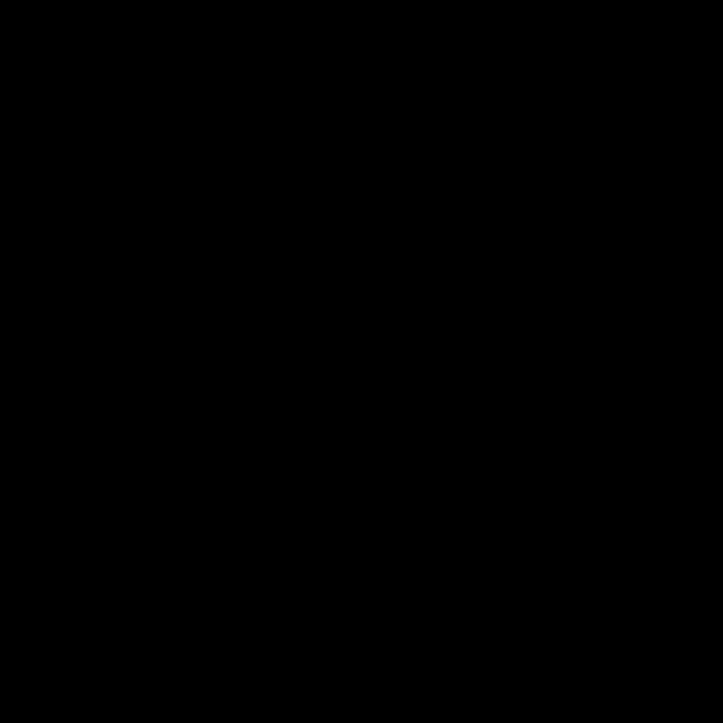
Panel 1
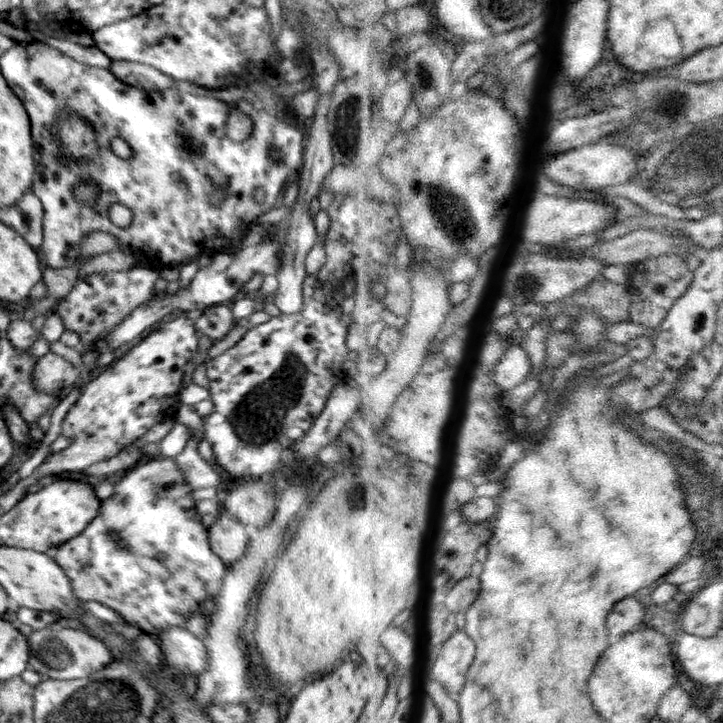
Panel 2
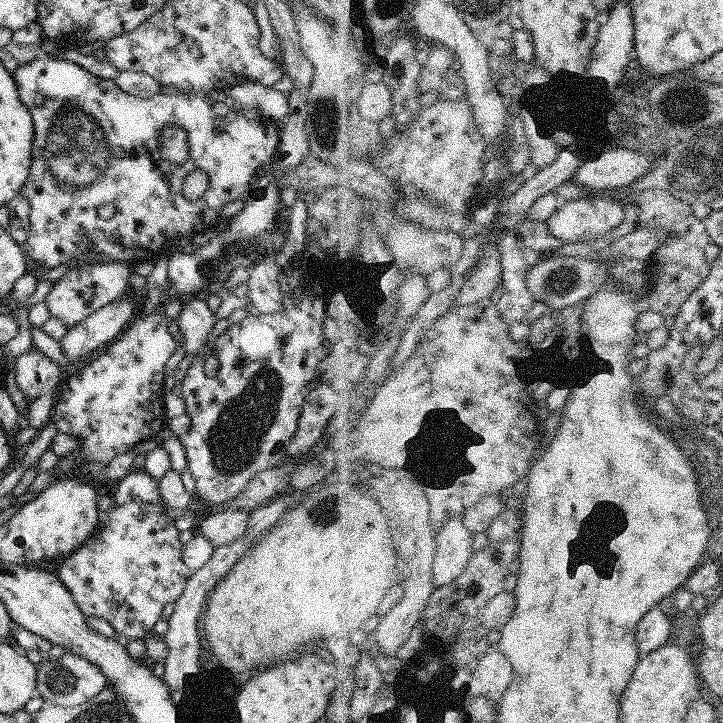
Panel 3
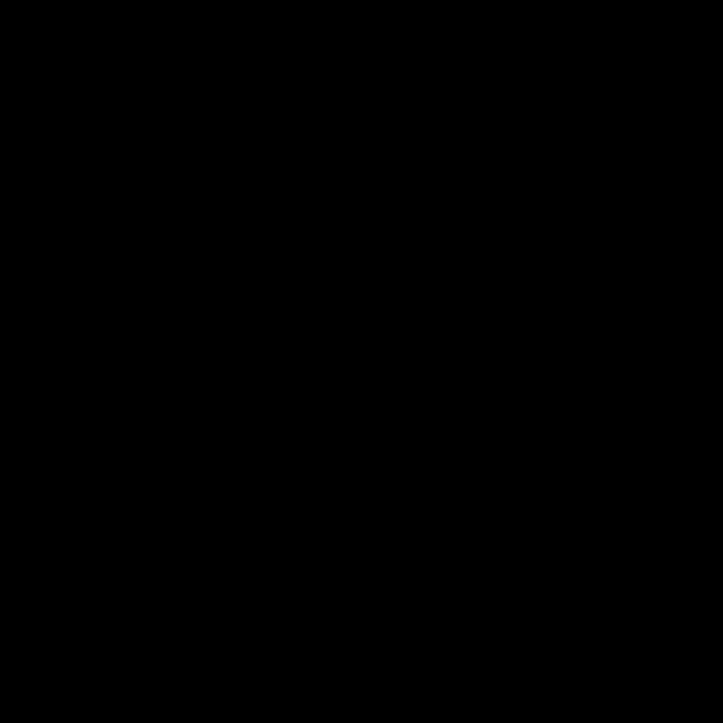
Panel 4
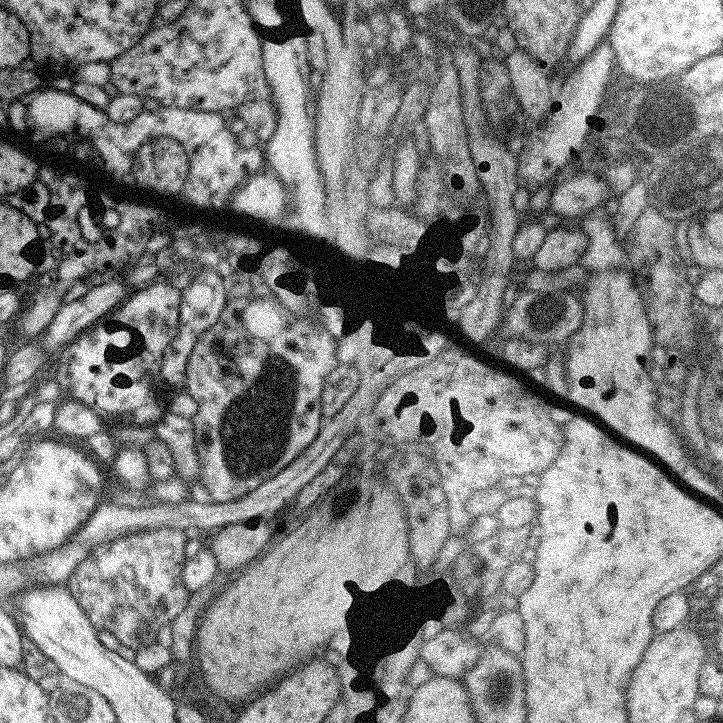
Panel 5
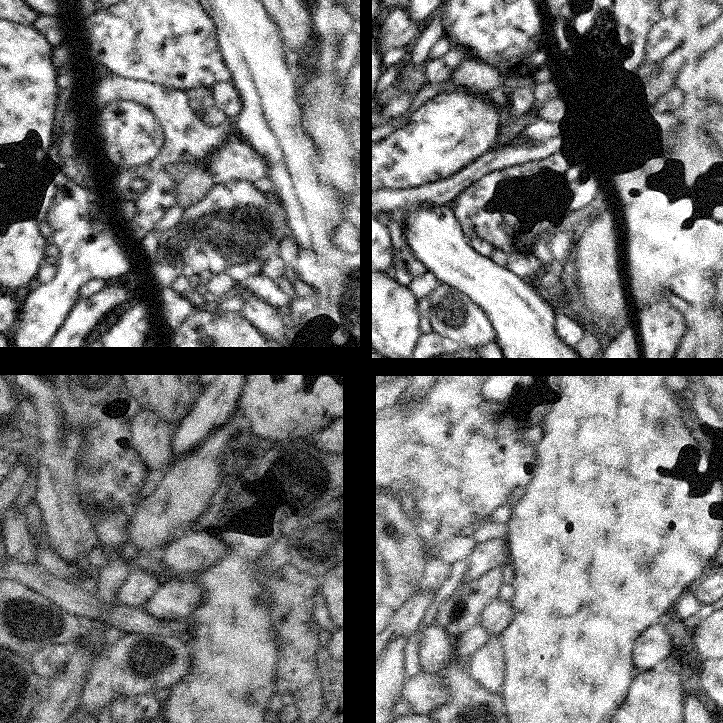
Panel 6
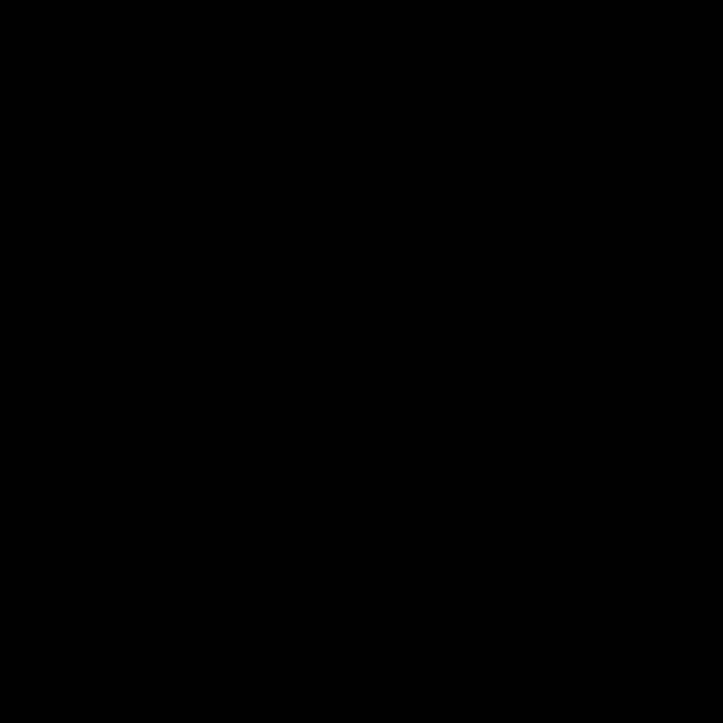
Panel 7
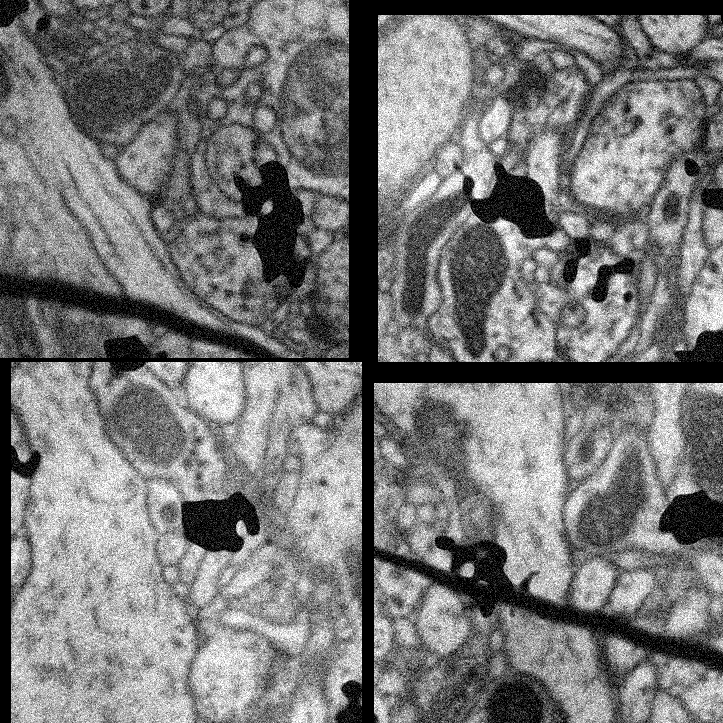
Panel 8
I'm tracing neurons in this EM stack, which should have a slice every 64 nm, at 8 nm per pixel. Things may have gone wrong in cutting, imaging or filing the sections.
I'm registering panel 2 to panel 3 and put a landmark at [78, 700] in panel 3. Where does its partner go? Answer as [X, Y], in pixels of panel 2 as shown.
[77, 674]

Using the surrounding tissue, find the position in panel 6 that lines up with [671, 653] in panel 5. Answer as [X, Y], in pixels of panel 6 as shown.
[656, 693]

